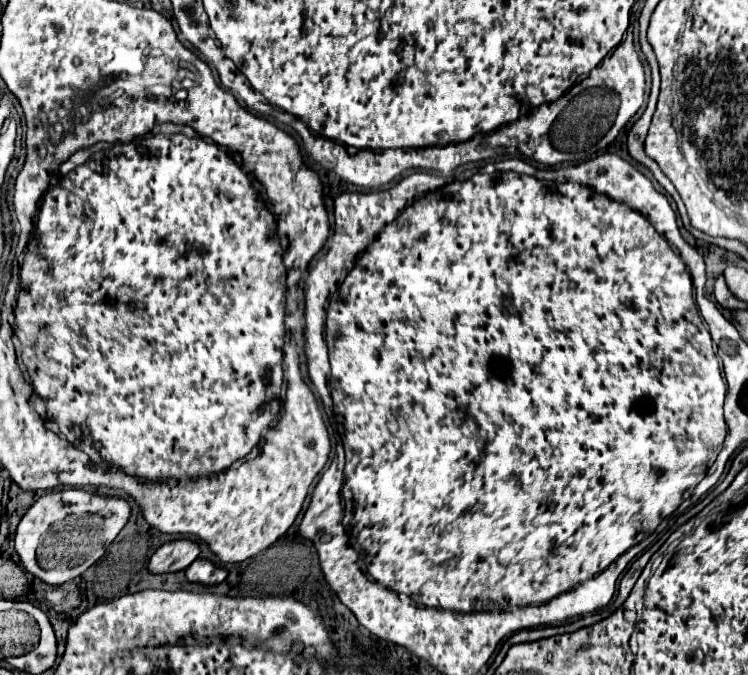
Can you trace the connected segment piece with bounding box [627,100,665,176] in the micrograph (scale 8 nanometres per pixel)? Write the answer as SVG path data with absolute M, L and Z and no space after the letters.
M649 100L649 106L645 108L645 112L641 114L641 118L639 118L639 120L633 124L633 128L629 130L627 148L629 148L629 154L631 154L637 162L645 164L655 176L665 176L665 174L661 172L659 164L657 164L653 158L649 158L649 156L645 154L645 150L643 150L643 146L645 146L645 136L647 136L647 128L649 128L651 116L653 116L653 112L655 112L655 102L657 102L657 100Z

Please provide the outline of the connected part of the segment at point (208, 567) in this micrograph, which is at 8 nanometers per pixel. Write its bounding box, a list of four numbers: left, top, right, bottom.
[187,558,227,584]

